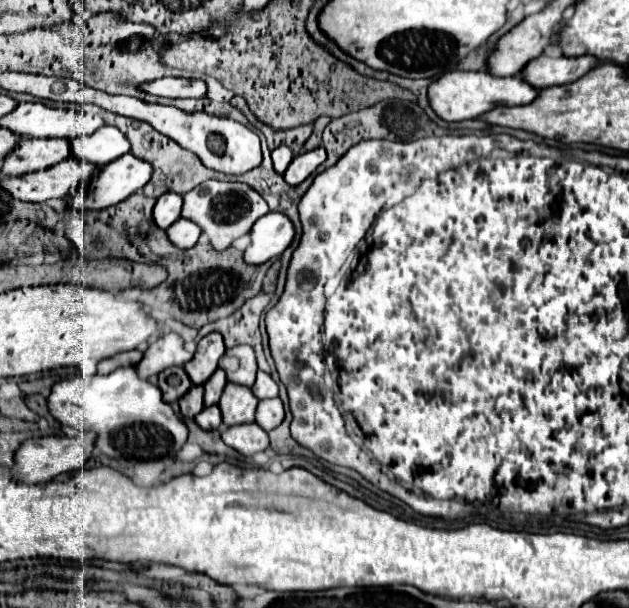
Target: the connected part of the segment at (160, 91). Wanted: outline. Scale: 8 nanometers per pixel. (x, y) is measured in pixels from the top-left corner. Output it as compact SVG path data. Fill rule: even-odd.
M166 77L166 79L156 79L142 83L138 87L144 93L158 95L158 97L204 97L206 85L198 79L178 79L178 77Z

